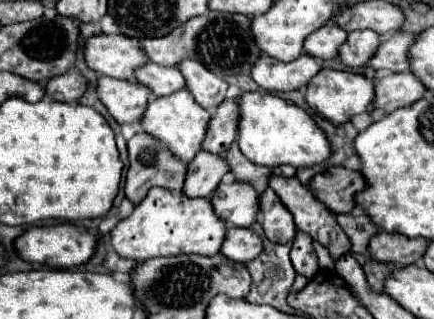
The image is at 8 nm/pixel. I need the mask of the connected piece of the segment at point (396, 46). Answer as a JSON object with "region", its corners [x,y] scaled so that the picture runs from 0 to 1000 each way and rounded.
{"region":[[[910,103],[892,116],[855,191],[846,191],[841,210],[859,210],[864,223],[873,216],[896,216],[906,229],[938,229],[942,223],[942,179],[938,179],[938,147],[947,147],[956,129],[952,103]]]}

